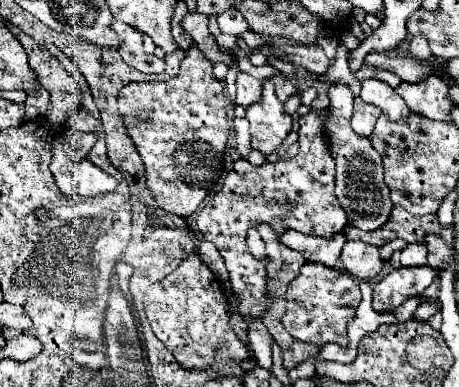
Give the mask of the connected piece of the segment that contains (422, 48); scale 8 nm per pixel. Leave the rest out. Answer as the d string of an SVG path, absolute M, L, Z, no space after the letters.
M423 35L413 37L413 39L409 41L409 45L411 45L411 55L413 55L413 57L423 59L423 61L433 57L433 53L431 53L431 49L429 49L429 43L427 43L427 39L425 39Z

